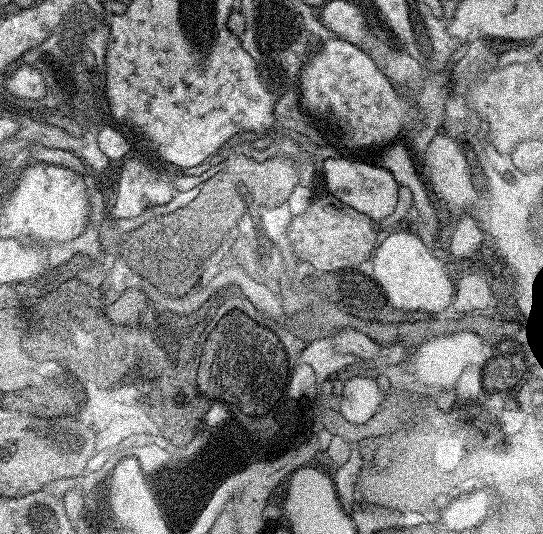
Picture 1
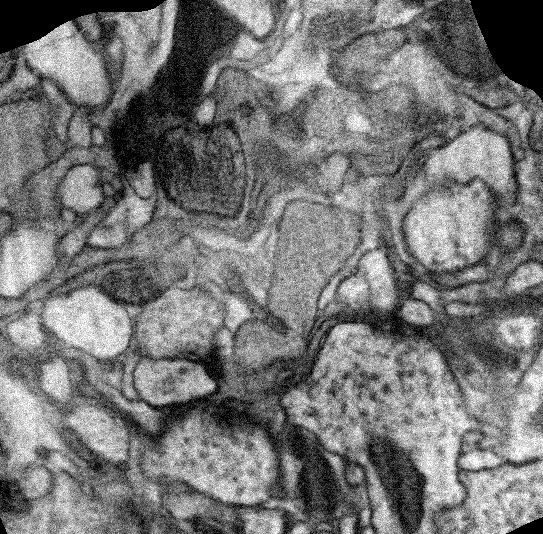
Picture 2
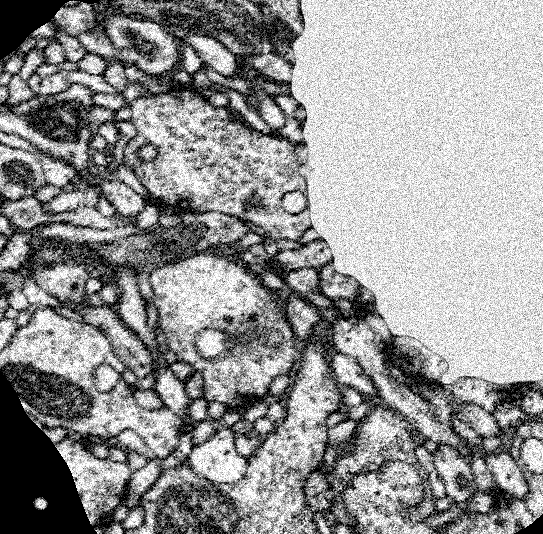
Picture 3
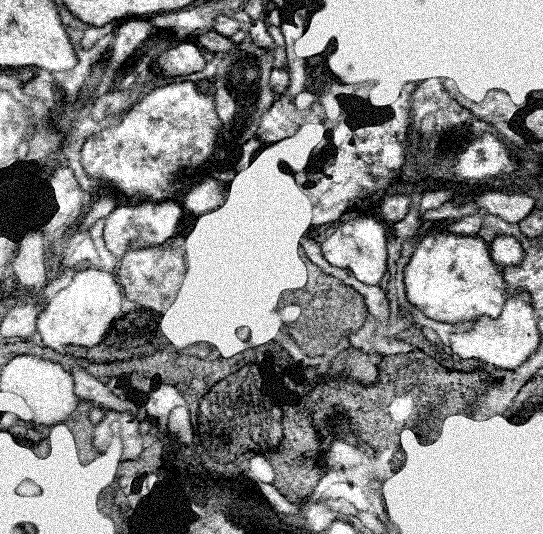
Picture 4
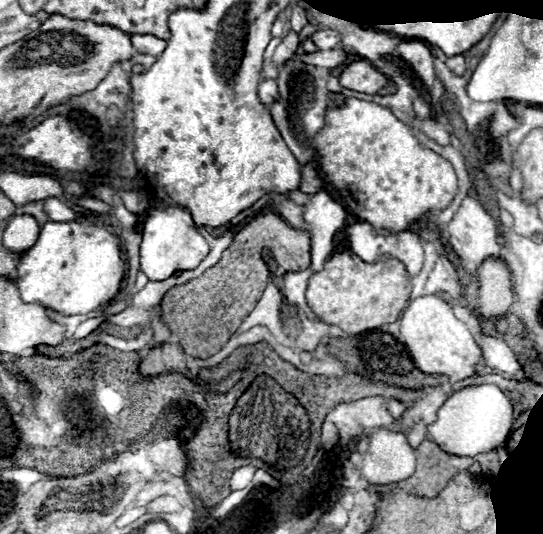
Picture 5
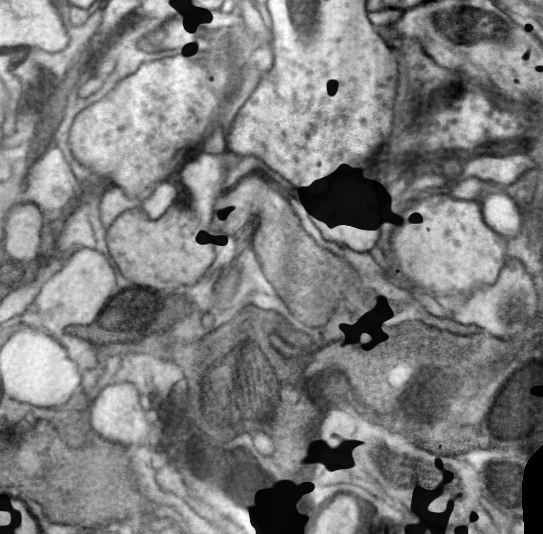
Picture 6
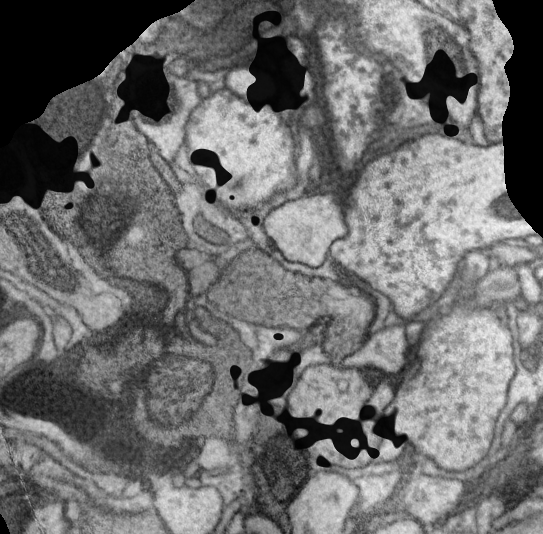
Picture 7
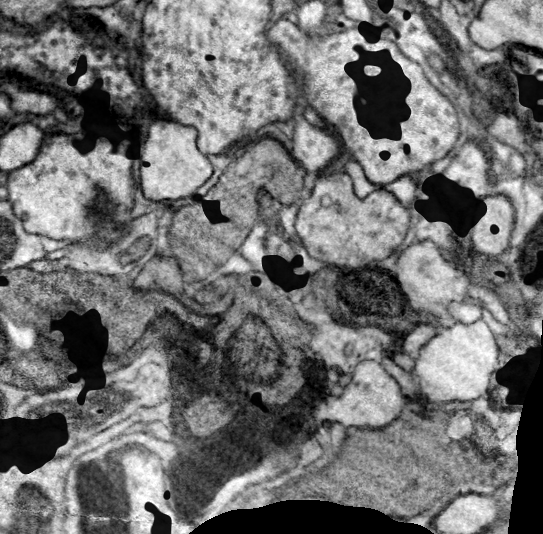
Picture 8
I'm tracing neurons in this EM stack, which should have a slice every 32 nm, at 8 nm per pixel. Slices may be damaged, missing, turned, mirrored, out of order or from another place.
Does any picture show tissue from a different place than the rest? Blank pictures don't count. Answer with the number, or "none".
3

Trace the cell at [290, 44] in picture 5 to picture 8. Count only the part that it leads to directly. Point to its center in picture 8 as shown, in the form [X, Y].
[284, 4]

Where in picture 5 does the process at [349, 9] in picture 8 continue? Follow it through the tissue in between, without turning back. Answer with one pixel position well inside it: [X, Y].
[361, 76]

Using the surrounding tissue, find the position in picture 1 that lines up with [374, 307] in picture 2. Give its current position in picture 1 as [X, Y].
[148, 166]

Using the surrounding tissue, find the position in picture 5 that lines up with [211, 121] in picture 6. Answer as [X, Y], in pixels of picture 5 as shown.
[316, 160]

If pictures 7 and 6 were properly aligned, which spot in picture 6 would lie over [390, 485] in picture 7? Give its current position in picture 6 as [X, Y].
[78, 216]

